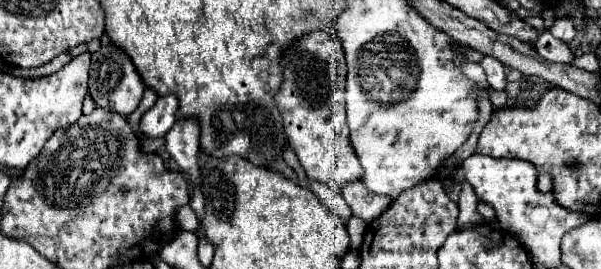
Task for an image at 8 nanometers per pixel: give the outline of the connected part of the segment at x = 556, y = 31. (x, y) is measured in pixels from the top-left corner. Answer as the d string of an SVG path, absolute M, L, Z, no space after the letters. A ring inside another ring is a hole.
M561 17L561 19L555 19L553 27L549 29L557 39L561 39L563 43L571 43L575 39L575 25L569 17Z

